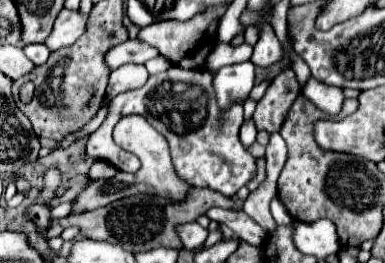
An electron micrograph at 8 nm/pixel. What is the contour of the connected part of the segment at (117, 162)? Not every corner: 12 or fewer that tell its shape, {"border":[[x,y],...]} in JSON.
{"border":[[174,66],[112,98],[86,152],[122,172],[140,160],[114,126],[142,114],[190,186],[232,198],[256,176],[208,70]]}

